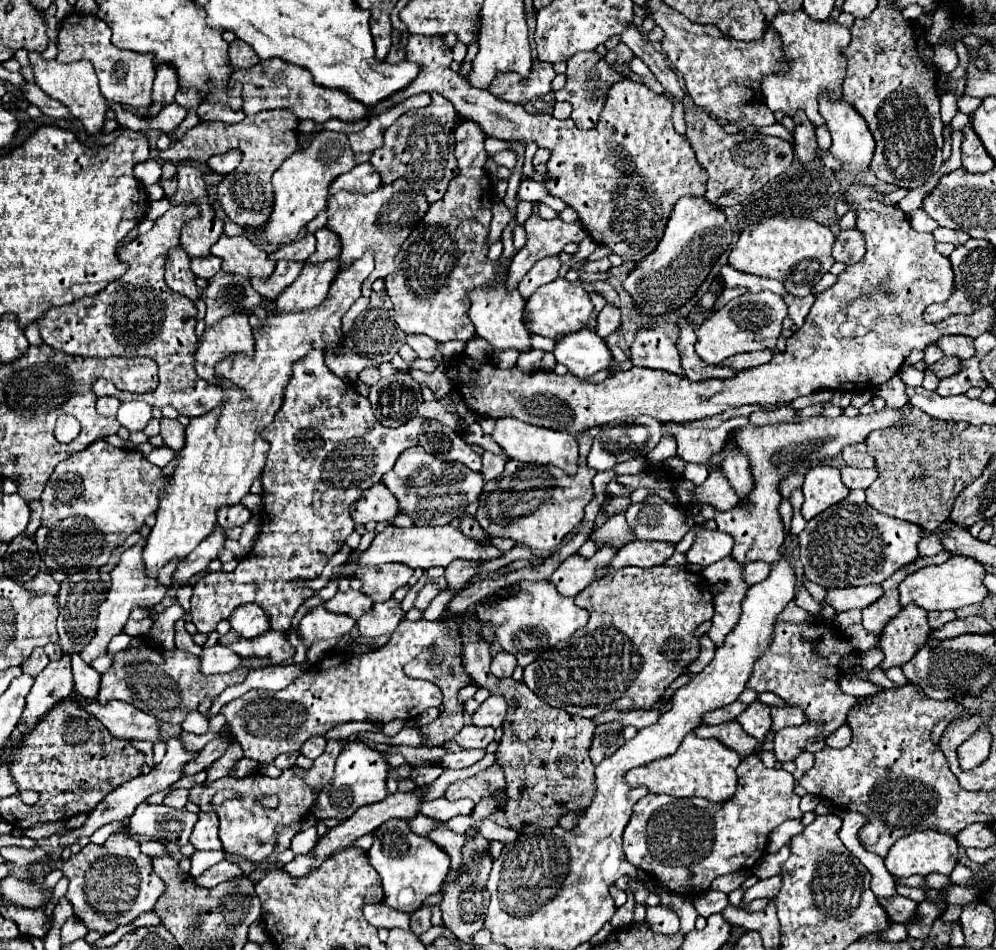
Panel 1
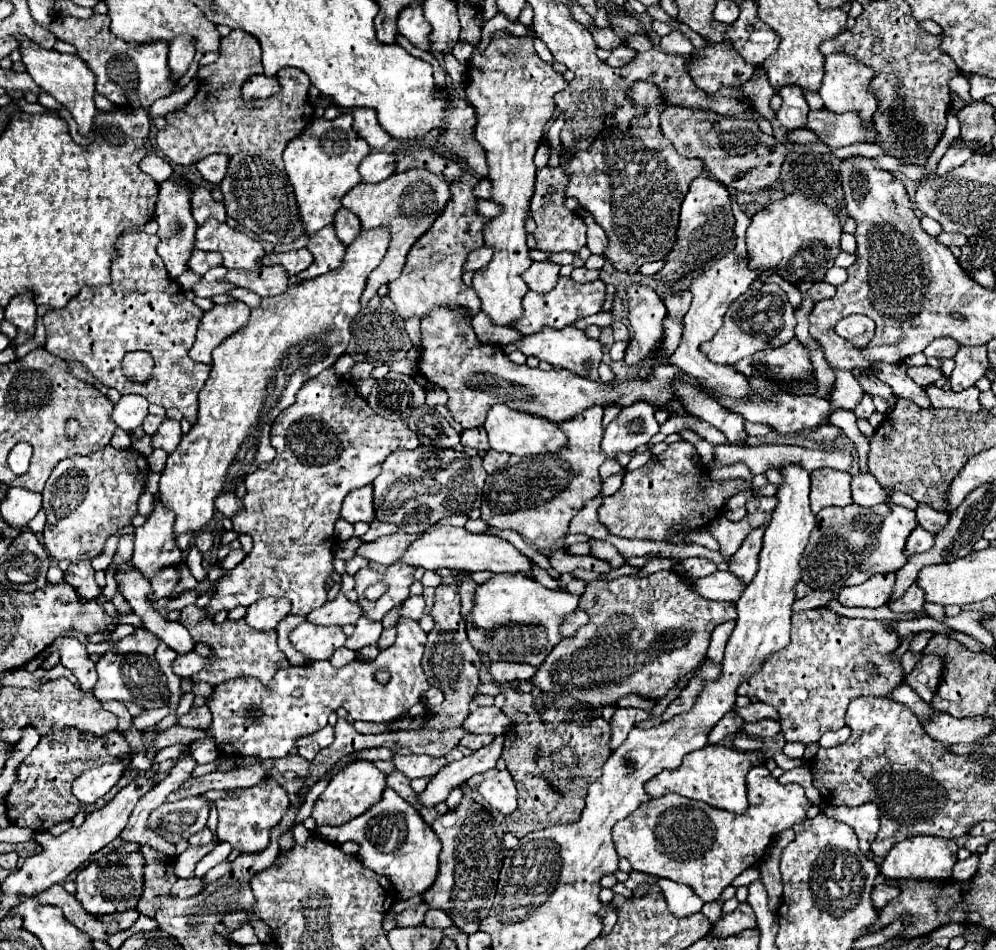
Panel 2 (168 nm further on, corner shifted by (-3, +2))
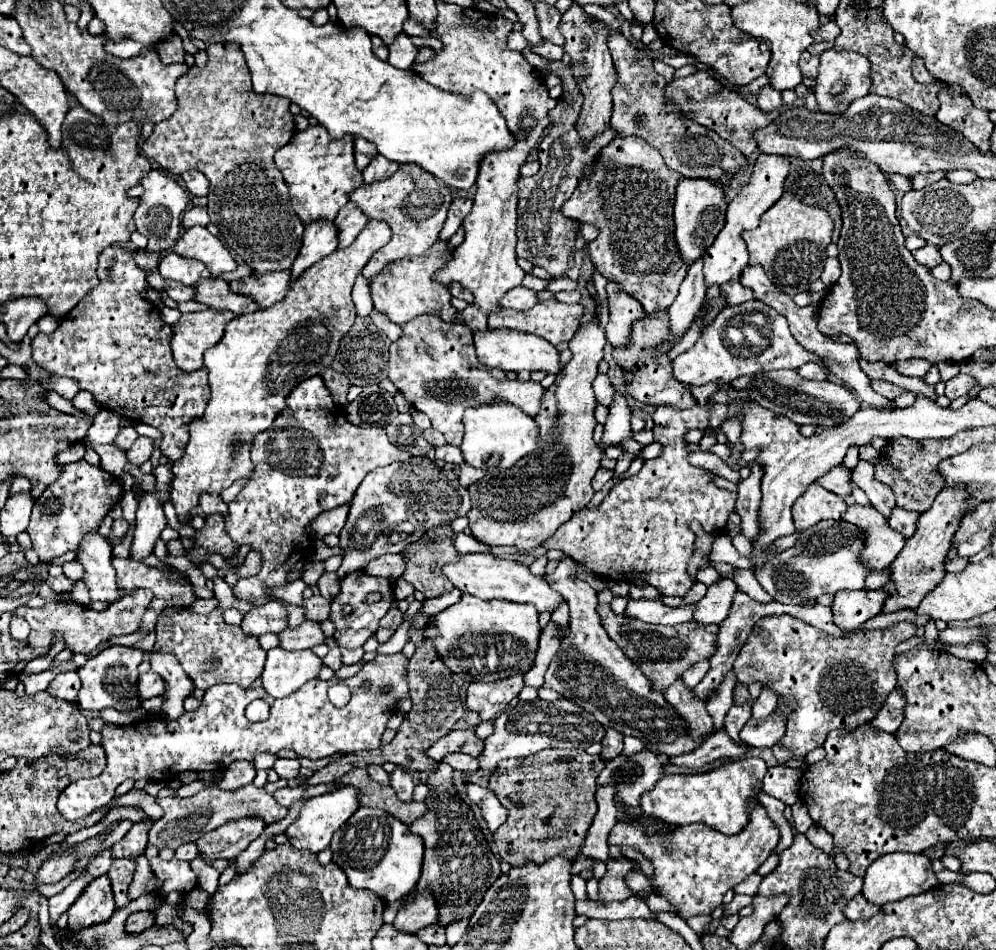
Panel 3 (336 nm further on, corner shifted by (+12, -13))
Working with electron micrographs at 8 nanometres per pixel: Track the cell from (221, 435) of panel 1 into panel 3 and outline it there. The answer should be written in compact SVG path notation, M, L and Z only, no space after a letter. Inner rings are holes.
M368 221L368 227L356 237L356 241L346 249L336 249L332 255L322 259L320 263L312 265L304 275L290 283L290 289L286 297L278 303L274 303L268 309L260 309L256 313L238 315L234 317L224 331L224 337L204 353L204 367L208 369L210 379L210 401L206 405L208 417L196 417L188 429L190 429L190 441L186 445L186 453L172 463L172 483L170 483L170 501L176 509L176 515L182 523L190 521L192 513L198 507L198 497L202 493L208 495L220 495L224 489L228 489L236 479L248 477L254 473L254 463L250 461L250 449L252 441L258 433L266 431L272 421L278 417L278 413L286 407L286 399L292 393L292 389L314 375L320 375L326 367L330 367L340 339L350 331L356 309L352 303L352 285L356 277L362 273L364 265L370 261L370 257L382 249L392 237L392 231L388 225L380 221Z

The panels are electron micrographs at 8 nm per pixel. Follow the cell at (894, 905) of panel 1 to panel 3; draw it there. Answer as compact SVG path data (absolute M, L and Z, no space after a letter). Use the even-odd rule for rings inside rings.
M856 895L844 909L846 919L858 921L858 919L870 919L880 911L880 905L872 905L864 899L864 895Z

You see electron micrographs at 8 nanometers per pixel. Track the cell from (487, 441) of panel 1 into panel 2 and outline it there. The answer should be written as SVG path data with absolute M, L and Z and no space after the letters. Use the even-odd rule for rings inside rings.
M471 428L471 430L463 430L461 432L461 444L463 446L471 446L479 452L487 452L489 450L489 440L487 440L487 432L483 428Z

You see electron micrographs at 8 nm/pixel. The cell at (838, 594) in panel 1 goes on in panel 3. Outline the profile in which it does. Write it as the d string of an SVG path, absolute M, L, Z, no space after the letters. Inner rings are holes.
M884 589L862 591L838 591L832 601L834 623L840 629L858 629L864 621L876 617L882 611L888 593Z

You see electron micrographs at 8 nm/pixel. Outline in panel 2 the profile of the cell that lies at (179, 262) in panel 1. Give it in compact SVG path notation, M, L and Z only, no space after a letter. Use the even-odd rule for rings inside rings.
M167 178L159 184L159 198L157 198L157 208L155 208L155 216L153 220L159 224L157 236L159 236L159 244L157 244L157 254L163 258L167 272L171 278L181 276L183 272L187 272L187 258L193 250L193 242L195 242L195 230L197 224L191 216L191 190L185 184L177 184L173 178Z

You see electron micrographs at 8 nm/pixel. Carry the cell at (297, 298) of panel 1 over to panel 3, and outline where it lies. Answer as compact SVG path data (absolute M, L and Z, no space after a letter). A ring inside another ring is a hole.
M332 223L308 225L304 231L302 249L292 265L292 277L298 279L308 267L328 257L332 251L336 251L336 227L332 227Z

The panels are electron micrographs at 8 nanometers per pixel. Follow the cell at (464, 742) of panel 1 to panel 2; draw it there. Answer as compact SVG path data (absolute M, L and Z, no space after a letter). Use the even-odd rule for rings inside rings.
M465 734L465 736L461 738L461 744L463 744L465 748L479 750L479 748L491 744L491 740L493 740L491 734Z

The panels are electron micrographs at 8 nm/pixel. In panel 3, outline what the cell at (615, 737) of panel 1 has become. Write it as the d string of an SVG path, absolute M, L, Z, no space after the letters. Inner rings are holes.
M612 729L606 731L606 735L604 735L604 739L602 739L602 745L604 745L604 749L602 749L602 759L604 759L604 761L614 759L616 755L622 753L622 749L624 749L622 739L624 739L624 735L620 735L618 731L612 731Z

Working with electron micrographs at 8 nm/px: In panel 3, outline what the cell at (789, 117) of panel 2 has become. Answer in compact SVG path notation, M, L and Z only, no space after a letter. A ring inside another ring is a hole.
M762 87L760 95L758 95L758 107L760 111L764 113L772 113L772 111L778 111L782 107L782 97L778 91L772 91L772 87Z

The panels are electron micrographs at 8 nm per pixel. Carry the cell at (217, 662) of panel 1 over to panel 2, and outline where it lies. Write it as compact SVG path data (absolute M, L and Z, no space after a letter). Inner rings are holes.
M189 652L185 656L177 656L171 664L173 672L179 676L179 678L187 678L187 676L193 676L197 674L201 668L205 668L207 664L211 662L211 654L207 658L201 658L197 652Z

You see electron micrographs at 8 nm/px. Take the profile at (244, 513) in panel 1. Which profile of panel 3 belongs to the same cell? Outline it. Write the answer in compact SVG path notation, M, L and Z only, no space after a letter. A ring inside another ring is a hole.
M202 495L200 497L200 511L204 515L214 515L214 513L226 515L228 513L228 505L218 495Z

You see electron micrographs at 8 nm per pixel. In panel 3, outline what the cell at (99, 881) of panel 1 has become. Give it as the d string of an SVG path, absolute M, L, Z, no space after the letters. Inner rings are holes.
M108 875L94 879L80 897L68 909L68 927L78 931L84 927L92 927L96 923L108 921L116 911L114 893Z

